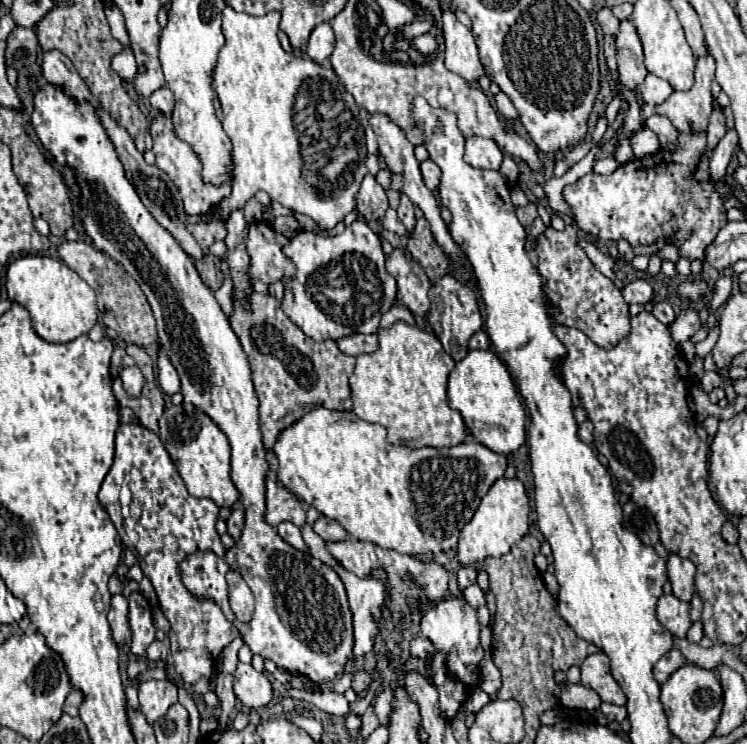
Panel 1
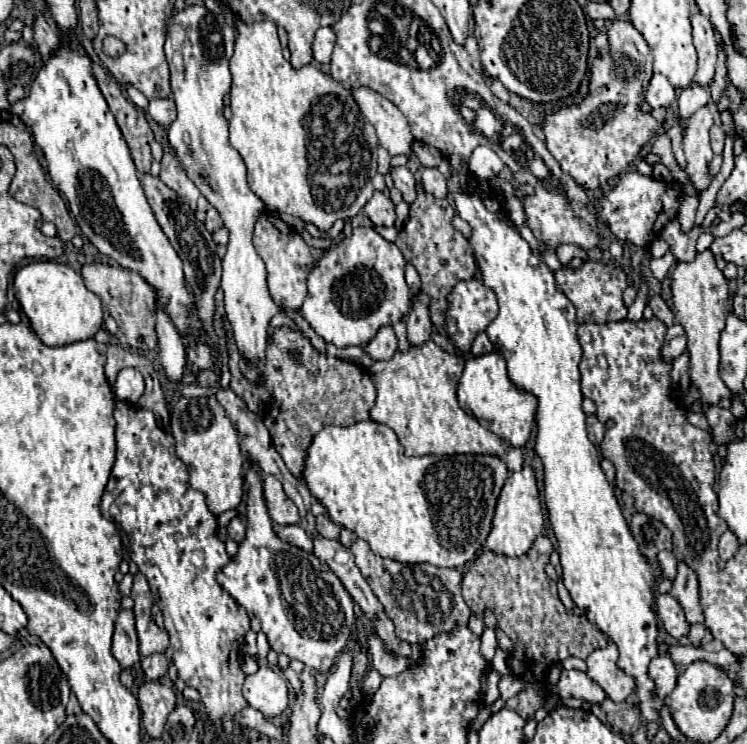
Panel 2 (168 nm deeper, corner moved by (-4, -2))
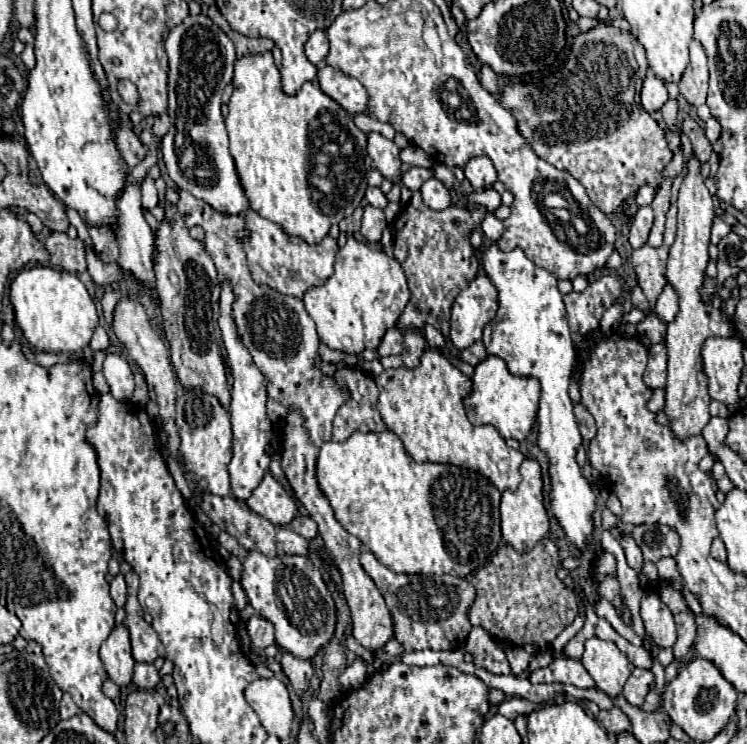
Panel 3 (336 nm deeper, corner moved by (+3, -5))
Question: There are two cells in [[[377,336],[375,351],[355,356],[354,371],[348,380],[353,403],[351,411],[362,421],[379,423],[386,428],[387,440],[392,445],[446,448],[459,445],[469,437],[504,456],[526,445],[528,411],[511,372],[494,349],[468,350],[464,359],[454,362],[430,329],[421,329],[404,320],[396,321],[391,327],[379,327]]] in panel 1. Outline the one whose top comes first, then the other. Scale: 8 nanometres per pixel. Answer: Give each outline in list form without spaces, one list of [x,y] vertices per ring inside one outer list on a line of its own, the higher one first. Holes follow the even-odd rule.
[[[400,320],[391,327],[379,327],[377,336],[378,346],[375,351],[355,356],[354,371],[348,380],[353,403],[351,411],[362,421],[379,423],[386,428],[387,440],[392,445],[446,448],[466,441],[468,434],[462,416],[459,411],[449,407],[447,399],[448,377],[455,362],[445,352],[436,335],[428,328],[421,329],[418,325]]]
[[[494,349],[468,350],[464,359],[455,362],[447,382],[449,407],[459,411],[468,437],[504,456],[518,451],[527,442],[528,411],[514,383],[507,365]]]

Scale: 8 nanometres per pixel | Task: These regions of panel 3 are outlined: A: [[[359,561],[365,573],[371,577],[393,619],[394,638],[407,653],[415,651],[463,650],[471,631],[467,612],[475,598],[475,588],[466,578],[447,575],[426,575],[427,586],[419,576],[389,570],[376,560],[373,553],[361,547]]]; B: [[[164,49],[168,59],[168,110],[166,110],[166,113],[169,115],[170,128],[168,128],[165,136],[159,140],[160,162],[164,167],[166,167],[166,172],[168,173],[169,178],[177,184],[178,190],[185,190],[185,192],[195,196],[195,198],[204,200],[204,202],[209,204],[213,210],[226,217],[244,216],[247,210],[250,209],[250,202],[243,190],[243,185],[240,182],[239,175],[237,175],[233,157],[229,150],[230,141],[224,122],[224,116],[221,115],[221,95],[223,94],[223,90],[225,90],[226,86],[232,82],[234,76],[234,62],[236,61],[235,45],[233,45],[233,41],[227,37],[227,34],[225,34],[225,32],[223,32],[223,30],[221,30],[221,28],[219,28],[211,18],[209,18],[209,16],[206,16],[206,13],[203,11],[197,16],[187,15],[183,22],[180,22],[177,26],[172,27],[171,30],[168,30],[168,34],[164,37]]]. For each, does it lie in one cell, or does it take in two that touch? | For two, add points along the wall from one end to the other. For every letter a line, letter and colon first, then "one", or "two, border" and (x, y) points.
A: one
B: one

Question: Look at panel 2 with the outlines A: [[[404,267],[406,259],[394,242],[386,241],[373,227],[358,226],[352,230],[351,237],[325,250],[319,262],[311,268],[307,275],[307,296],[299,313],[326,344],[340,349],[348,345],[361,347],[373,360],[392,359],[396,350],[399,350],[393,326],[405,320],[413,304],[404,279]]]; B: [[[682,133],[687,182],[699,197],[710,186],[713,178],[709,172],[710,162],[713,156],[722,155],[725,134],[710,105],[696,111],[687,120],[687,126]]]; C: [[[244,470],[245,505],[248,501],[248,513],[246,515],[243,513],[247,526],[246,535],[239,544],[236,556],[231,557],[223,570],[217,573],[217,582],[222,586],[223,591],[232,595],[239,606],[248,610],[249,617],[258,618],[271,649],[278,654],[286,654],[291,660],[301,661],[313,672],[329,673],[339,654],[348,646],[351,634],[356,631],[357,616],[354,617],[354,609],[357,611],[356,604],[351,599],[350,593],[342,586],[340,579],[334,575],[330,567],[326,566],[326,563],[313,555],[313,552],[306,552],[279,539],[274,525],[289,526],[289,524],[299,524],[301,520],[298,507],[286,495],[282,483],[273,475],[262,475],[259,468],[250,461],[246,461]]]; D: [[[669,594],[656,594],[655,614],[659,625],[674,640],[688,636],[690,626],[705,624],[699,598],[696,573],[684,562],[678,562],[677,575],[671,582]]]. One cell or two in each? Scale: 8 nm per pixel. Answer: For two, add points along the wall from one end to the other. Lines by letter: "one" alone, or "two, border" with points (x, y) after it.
A: two, border (392, 326), (383, 325), (362, 347)
B: two, border (716, 122), (708, 131), (713, 155)
C: two, border (262, 475), (260, 478), (263, 502), (267, 515), (274, 524)
D: two, border (669, 594), (677, 600), (685, 620), (691, 625)

